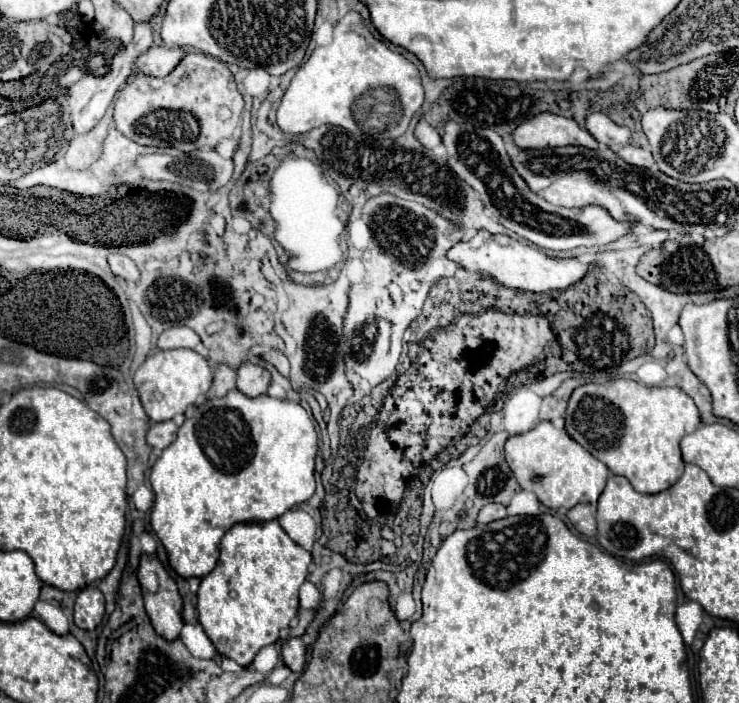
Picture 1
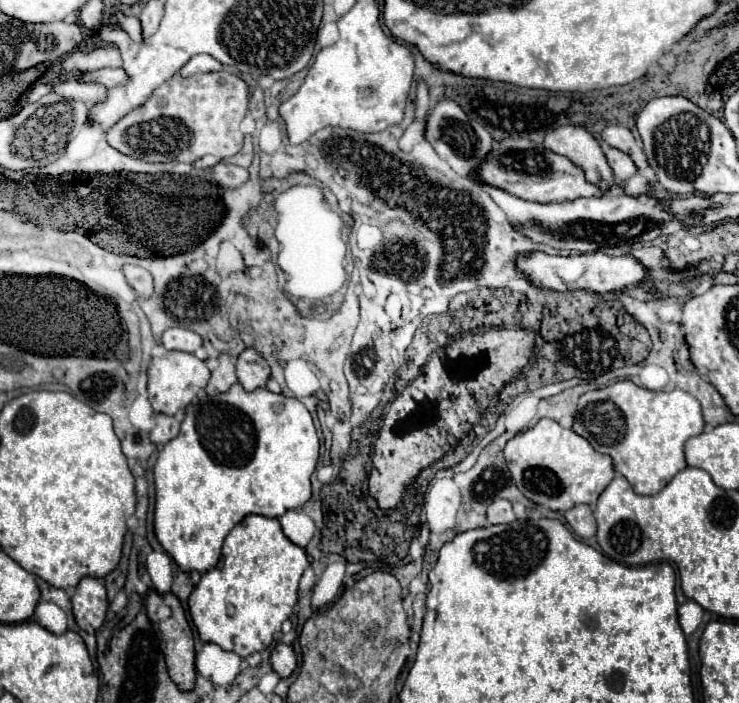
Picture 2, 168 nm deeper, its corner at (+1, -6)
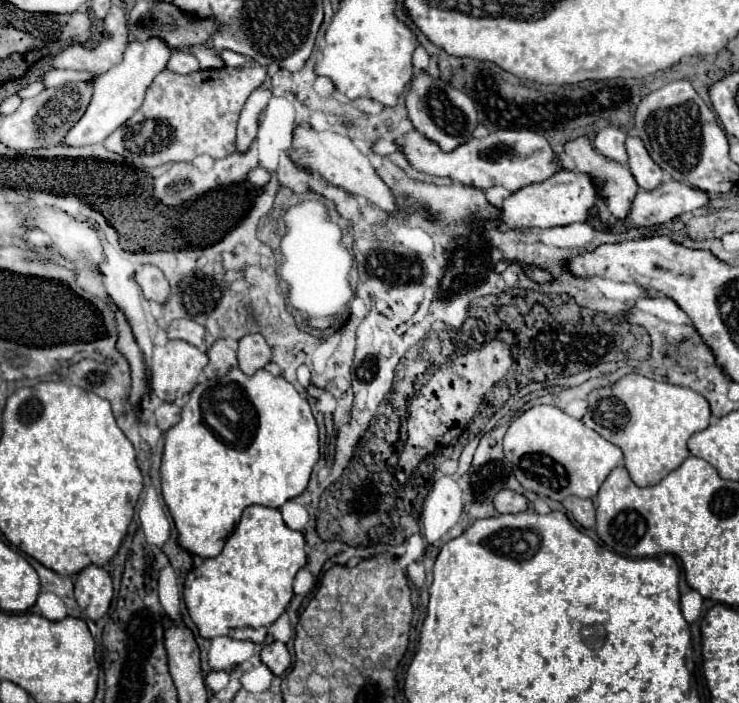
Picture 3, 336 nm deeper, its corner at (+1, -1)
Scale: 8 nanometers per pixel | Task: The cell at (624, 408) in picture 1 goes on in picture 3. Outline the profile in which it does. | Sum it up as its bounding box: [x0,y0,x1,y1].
[583,374,711,486]

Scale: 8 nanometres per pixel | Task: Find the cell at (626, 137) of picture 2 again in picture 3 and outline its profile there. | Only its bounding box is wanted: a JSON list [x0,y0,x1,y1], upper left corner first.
[627,138,665,190]

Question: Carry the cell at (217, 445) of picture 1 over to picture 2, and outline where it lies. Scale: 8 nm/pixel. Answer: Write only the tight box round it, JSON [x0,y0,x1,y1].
[153,383,319,573]

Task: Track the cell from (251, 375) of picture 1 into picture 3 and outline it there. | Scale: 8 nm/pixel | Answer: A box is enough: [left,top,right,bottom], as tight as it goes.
[239,334,271,374]

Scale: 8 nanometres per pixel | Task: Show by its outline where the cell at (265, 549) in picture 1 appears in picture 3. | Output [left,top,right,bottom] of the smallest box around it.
[183,506,307,642]

